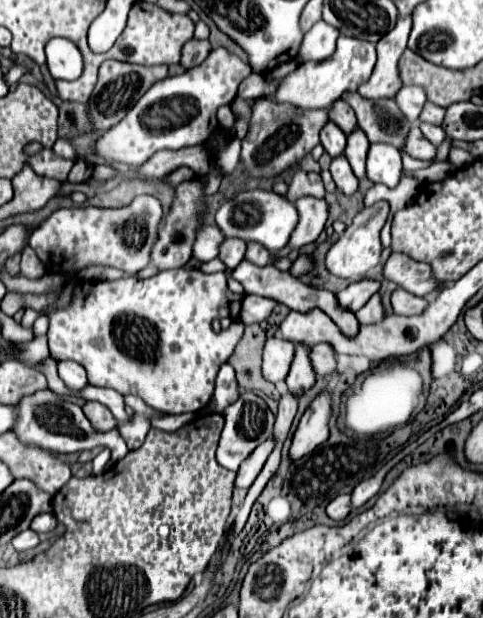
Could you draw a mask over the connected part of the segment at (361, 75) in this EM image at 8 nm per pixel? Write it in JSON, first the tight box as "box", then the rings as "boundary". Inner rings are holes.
{"box":[270,35,376,109],"boundary":[[[340,35],[336,53],[330,59],[324,59],[322,63],[300,63],[294,71],[290,71],[284,79],[280,79],[280,85],[270,97],[274,103],[290,103],[300,109],[326,109],[334,99],[340,99],[344,91],[356,91],[372,73],[376,55],[374,45],[370,41],[344,37]]]}

